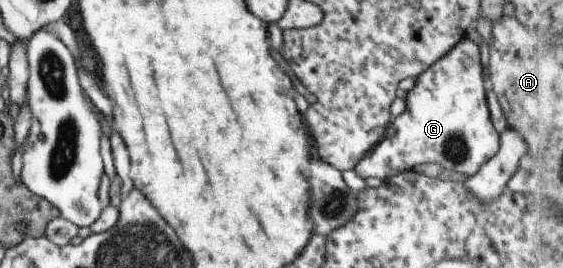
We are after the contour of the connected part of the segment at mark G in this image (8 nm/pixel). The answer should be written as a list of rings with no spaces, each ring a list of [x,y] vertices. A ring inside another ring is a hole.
[[[464,37],[443,58],[437,60],[416,78],[415,86],[407,93],[405,111],[392,120],[395,125],[395,136],[385,136],[372,152],[368,152],[357,162],[354,168],[357,175],[364,179],[368,176],[377,176],[385,181],[400,172],[433,163],[472,177],[480,165],[497,154],[500,147],[499,134],[491,123],[484,84],[485,76],[479,47]]]

